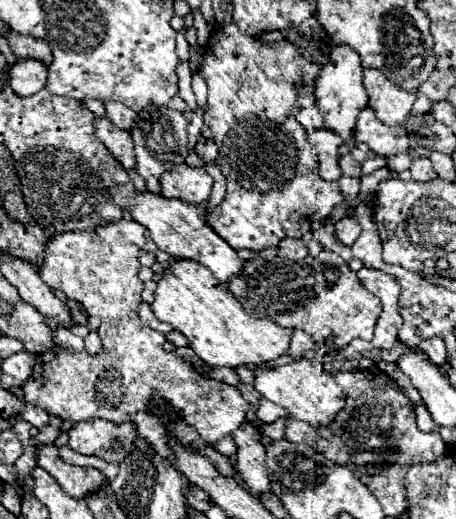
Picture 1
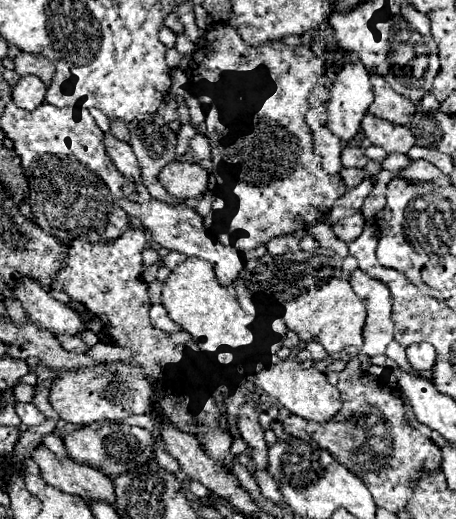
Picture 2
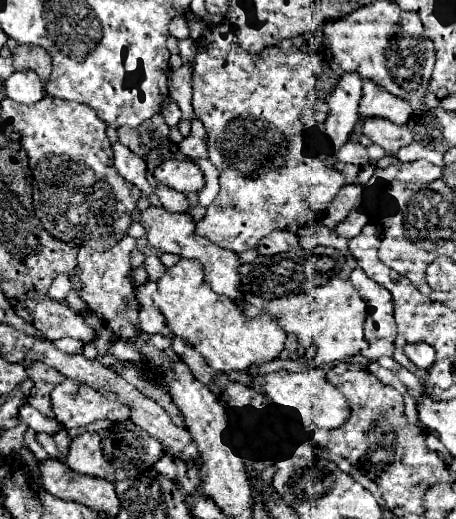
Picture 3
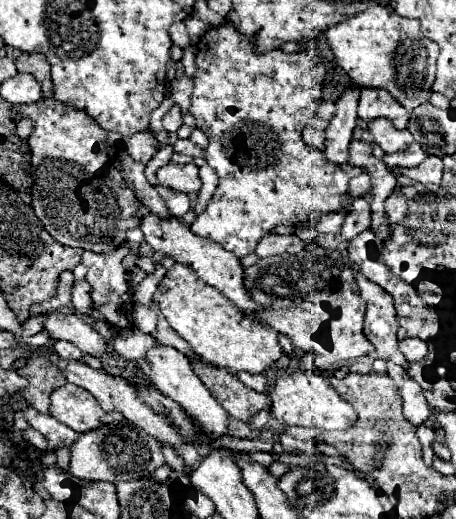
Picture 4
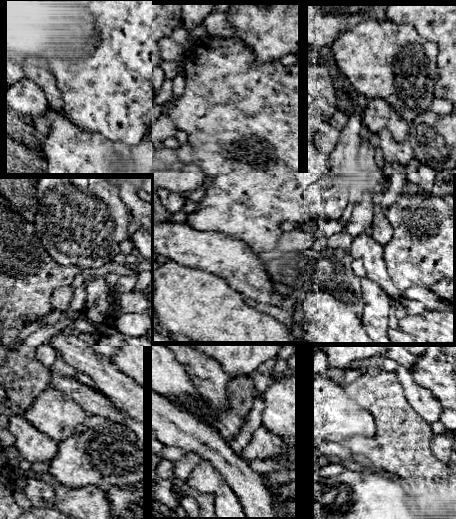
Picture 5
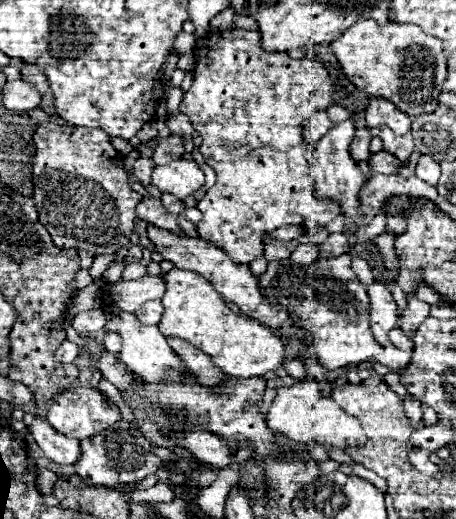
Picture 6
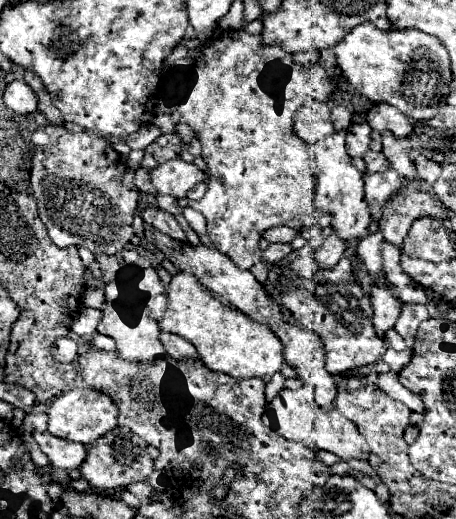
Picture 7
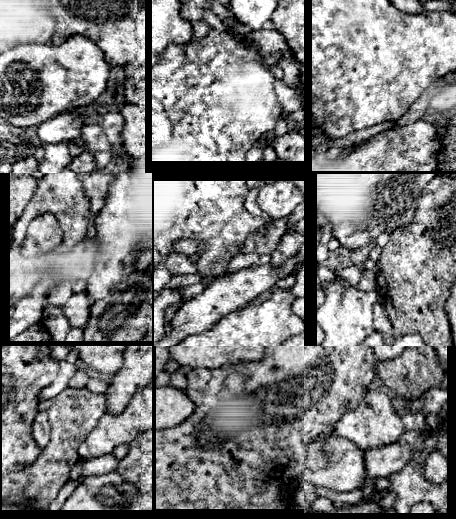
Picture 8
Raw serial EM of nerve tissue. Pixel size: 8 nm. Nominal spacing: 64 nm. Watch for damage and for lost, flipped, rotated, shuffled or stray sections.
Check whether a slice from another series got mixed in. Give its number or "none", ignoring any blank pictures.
none

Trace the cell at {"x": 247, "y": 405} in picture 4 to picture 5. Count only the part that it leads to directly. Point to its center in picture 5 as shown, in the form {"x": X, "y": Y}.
{"x": 210, "y": 380}

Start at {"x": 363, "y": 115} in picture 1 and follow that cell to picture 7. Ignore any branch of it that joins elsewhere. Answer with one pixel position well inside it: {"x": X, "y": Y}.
{"x": 397, "y": 151}

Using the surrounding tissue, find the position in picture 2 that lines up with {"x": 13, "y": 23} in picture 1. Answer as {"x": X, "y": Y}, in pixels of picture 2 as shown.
{"x": 19, "y": 36}

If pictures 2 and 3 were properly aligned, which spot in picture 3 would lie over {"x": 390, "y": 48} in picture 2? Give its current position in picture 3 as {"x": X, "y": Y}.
{"x": 383, "y": 47}

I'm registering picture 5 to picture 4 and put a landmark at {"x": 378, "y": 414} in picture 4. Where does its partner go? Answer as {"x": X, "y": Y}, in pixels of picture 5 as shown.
{"x": 392, "y": 412}

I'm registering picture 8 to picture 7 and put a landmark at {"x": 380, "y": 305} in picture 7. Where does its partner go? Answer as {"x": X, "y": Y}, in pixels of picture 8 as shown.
{"x": 86, "y": 303}

